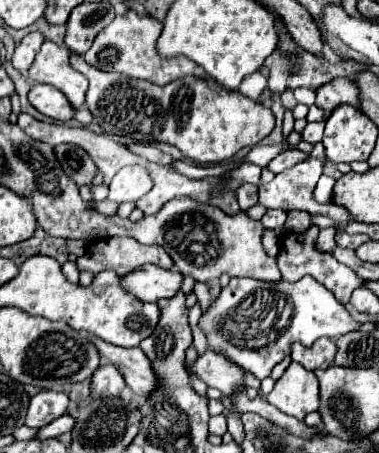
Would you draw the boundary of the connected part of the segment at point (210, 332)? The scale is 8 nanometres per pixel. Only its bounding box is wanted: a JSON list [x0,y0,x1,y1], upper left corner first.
[200,276,358,378]

